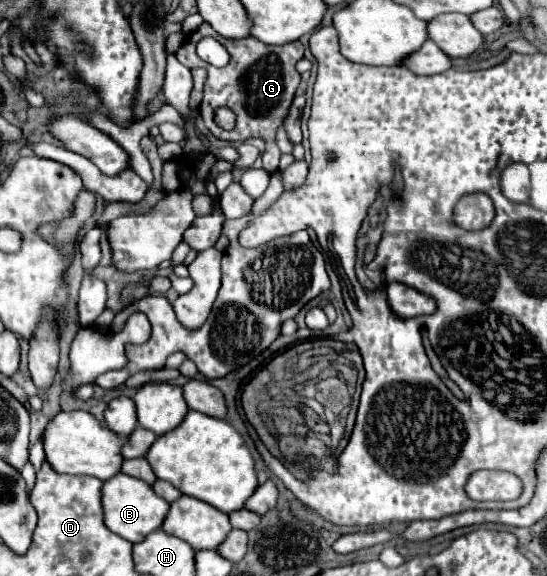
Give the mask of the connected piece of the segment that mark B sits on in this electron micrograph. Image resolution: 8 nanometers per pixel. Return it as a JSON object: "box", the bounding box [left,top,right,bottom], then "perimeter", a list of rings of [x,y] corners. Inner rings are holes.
{"box":[102,473,168,543],"perimeter":[[[118,473],[112,479],[104,481],[102,485],[102,511],[104,511],[104,525],[114,531],[116,535],[128,539],[130,543],[138,543],[142,541],[148,533],[156,531],[166,513],[168,513],[168,503],[158,497],[152,487],[140,479],[134,479],[130,475]]]}

